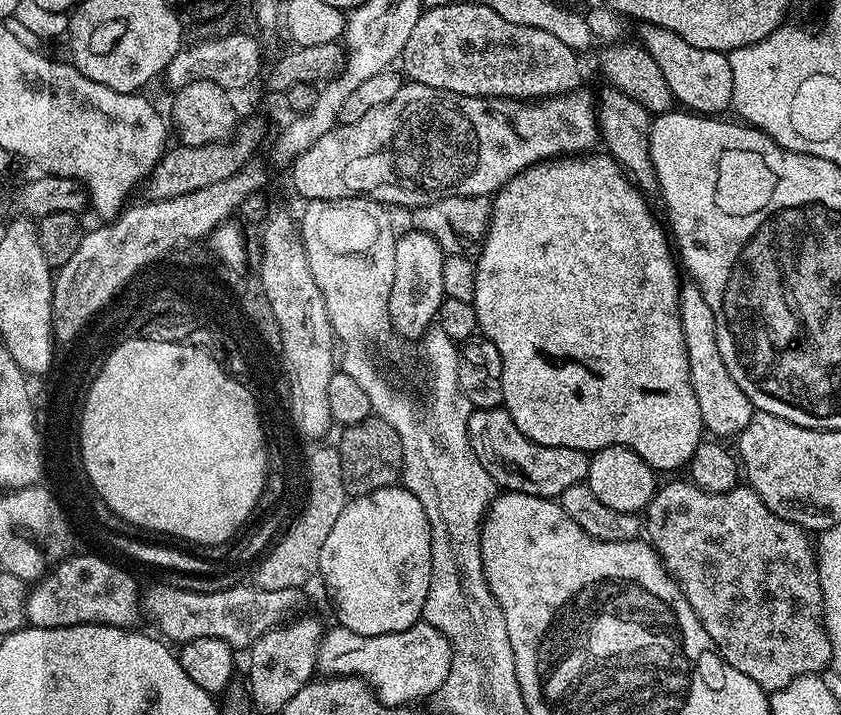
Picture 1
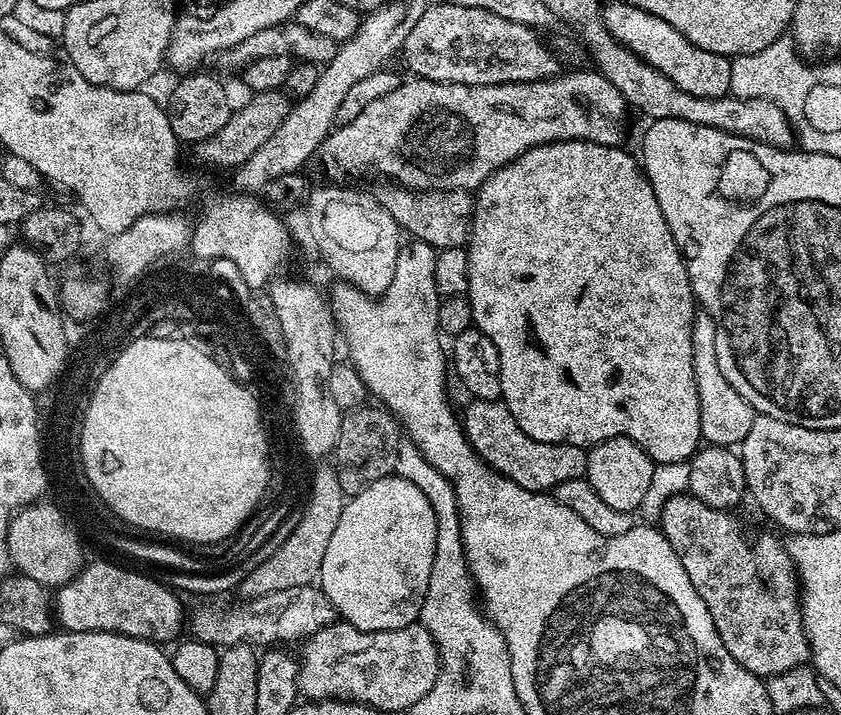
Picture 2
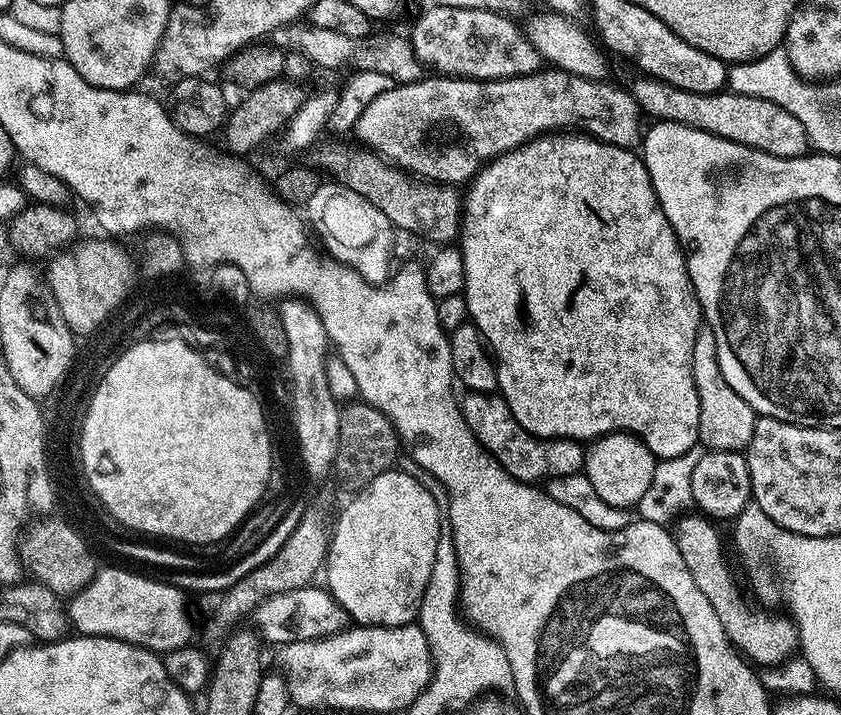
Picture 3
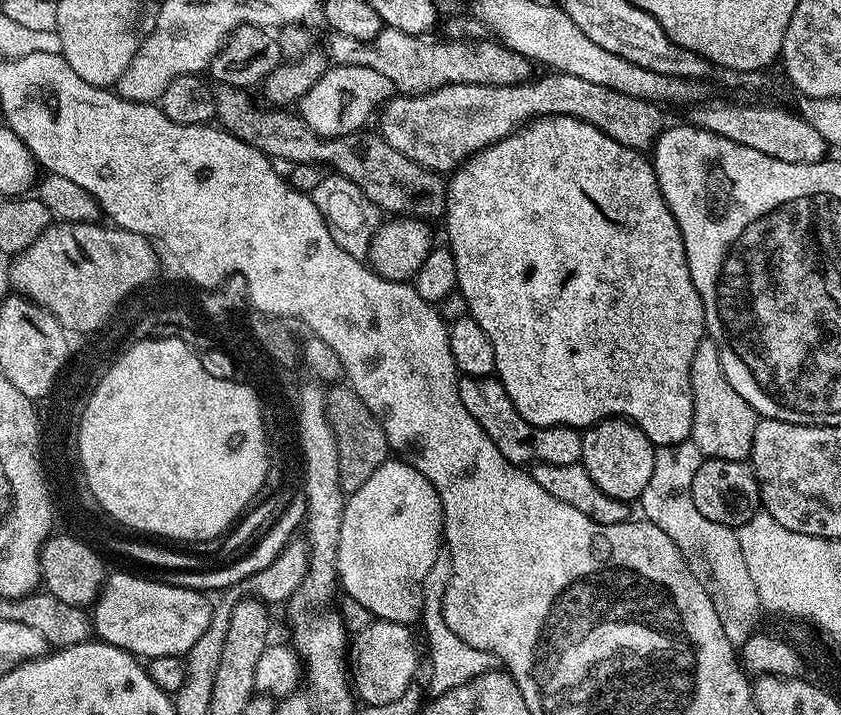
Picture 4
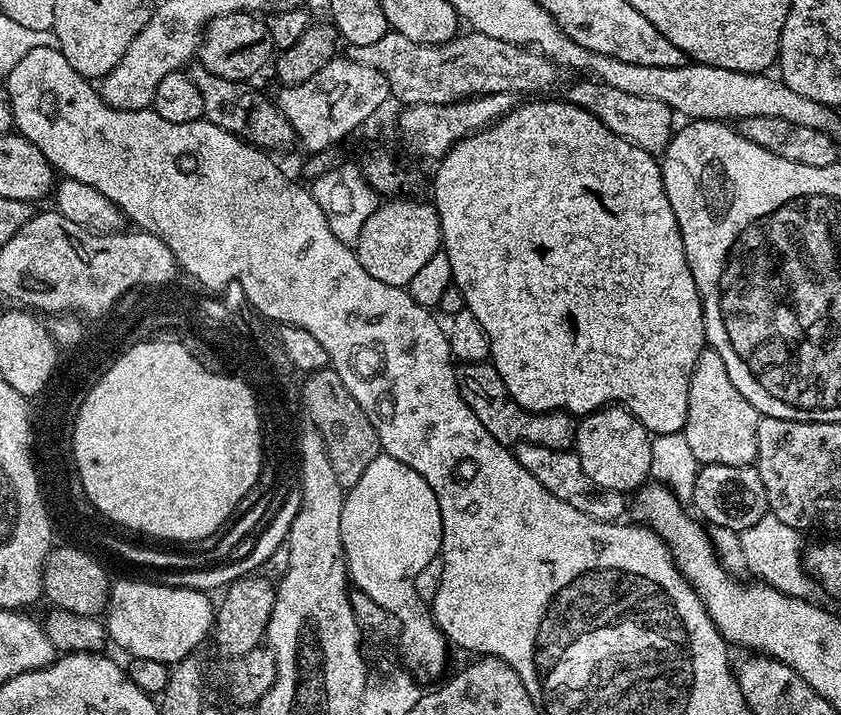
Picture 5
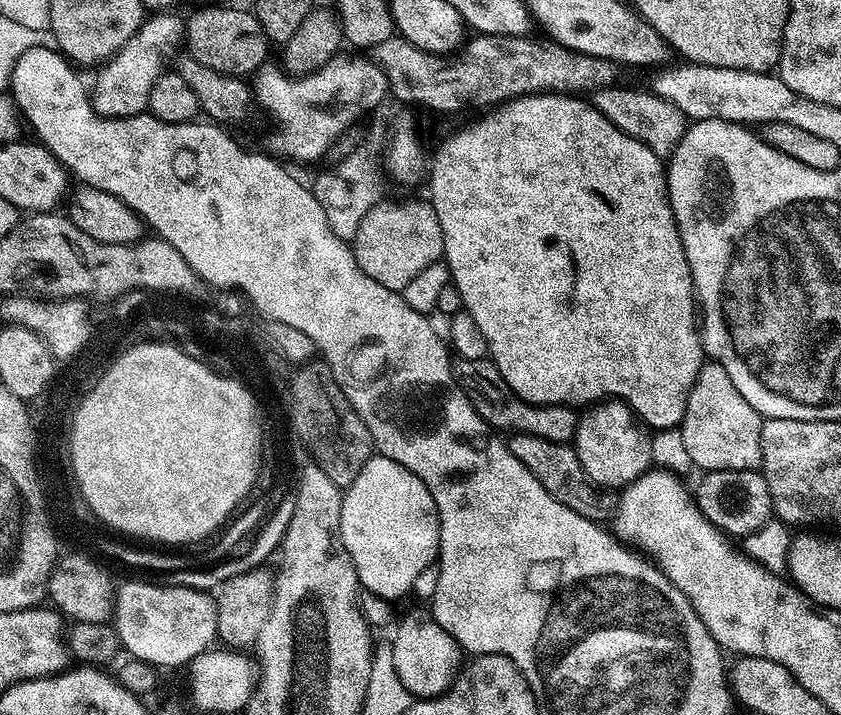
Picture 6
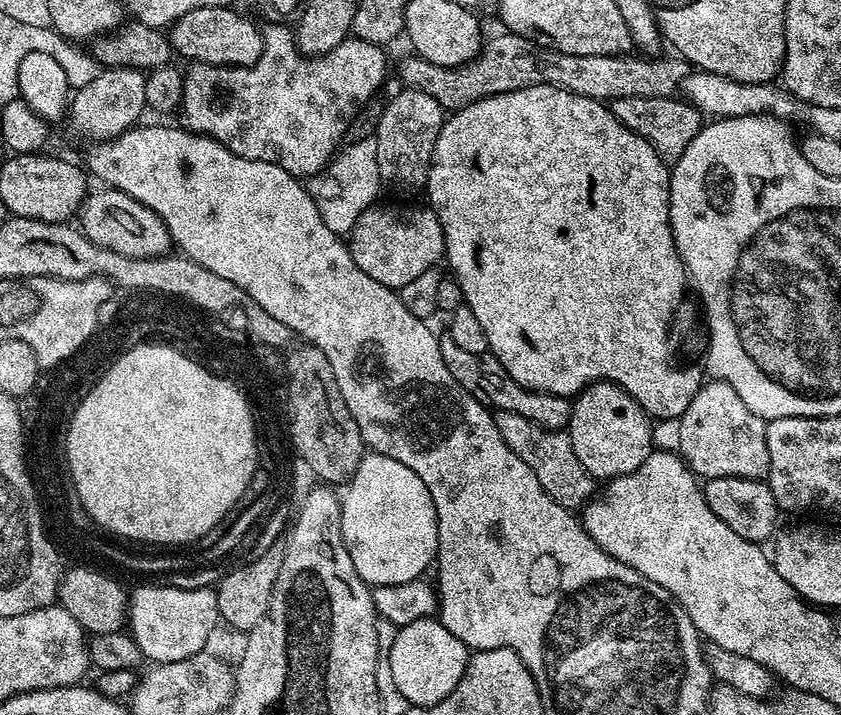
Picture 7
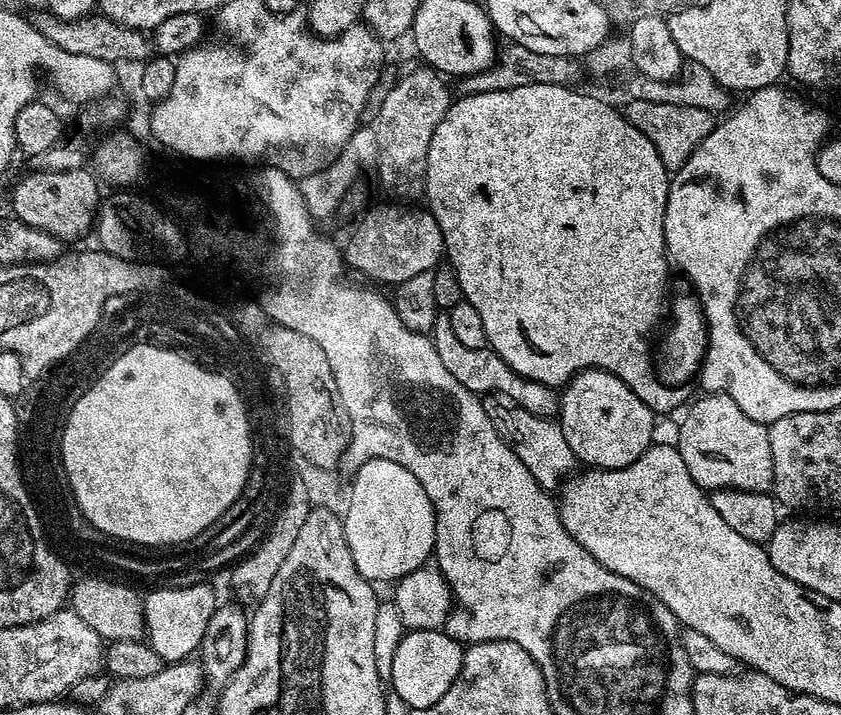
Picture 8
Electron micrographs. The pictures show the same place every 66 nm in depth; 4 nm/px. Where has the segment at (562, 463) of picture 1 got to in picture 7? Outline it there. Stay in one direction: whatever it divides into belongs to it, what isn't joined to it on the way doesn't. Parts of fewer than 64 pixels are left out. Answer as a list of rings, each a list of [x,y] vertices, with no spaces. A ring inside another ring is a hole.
[[[446,334],[440,336],[440,349],[442,362],[446,362],[446,370],[450,370],[454,382],[458,382],[462,390],[469,392],[485,408],[496,412],[522,414],[522,418],[530,418],[530,422],[555,432],[567,429],[572,417],[572,400],[569,397],[523,388],[521,384],[514,382],[514,378],[510,378],[510,374],[506,374],[502,362],[498,362],[498,358],[491,352],[470,354],[467,350],[460,349],[454,338]]]

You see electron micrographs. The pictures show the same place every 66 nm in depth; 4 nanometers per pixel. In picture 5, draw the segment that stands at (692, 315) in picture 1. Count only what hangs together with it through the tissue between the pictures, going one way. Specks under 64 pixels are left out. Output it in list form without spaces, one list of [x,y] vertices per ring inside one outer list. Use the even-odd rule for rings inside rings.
[[[705,346],[700,352],[694,374],[690,378],[690,394],[683,434],[690,444],[691,450],[701,465],[721,464],[722,466],[752,466],[756,463],[758,450],[758,422],[761,414],[757,408],[750,406],[742,394],[738,394],[738,386],[730,382],[730,374],[726,374],[726,366],[722,358],[710,346]]]

